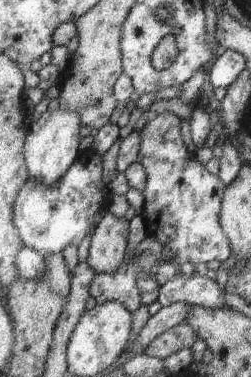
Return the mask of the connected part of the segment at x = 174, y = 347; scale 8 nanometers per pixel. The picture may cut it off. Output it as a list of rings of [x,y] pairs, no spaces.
[[[183,322],[151,339],[143,352],[147,356],[157,357],[163,361],[178,350],[191,348],[197,339],[196,332],[189,324]]]

